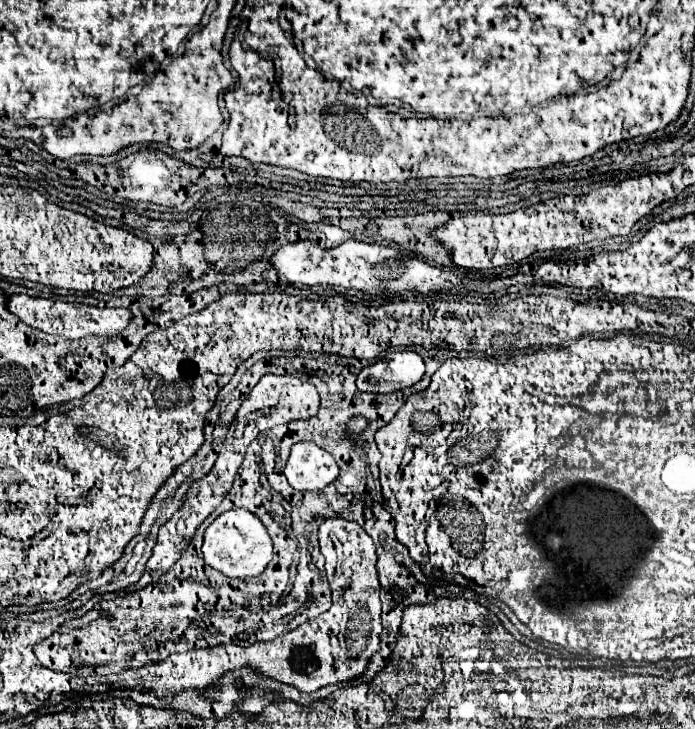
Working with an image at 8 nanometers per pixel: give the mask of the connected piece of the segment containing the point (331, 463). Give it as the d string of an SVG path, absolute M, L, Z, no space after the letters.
M297 442L291 448L291 456L285 466L285 476L295 490L319 492L331 484L339 474L339 468L329 452L313 442Z

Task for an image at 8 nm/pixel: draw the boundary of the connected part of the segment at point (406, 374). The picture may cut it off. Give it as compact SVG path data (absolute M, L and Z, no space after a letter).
M391 352L385 358L363 368L357 376L357 388L361 392L397 392L413 386L425 374L423 358L415 352Z

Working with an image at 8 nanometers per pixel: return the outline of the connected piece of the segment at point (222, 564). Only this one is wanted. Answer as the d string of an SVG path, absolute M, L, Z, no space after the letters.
M233 508L223 514L219 514L205 530L205 540L201 546L205 562L223 572L225 576L235 576L235 578L247 578L247 576L259 576L267 564L271 562L273 556L273 544L271 538L261 524L257 516L253 516L249 510L243 508Z

